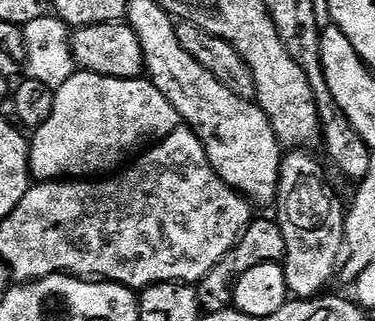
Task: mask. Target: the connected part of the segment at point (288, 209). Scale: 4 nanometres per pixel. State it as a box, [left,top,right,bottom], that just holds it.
[275,149,345,299]

